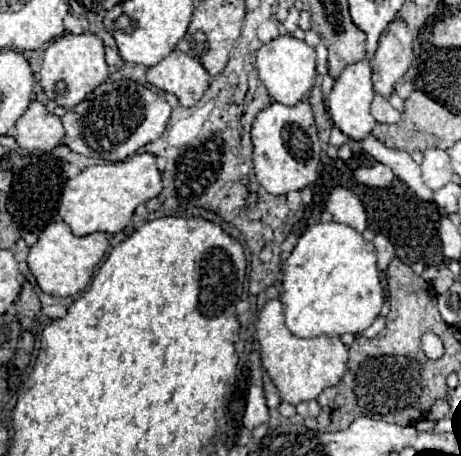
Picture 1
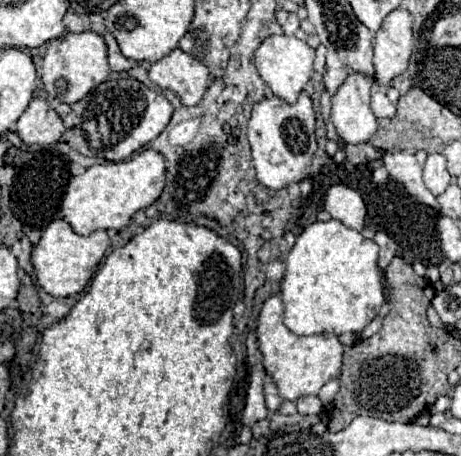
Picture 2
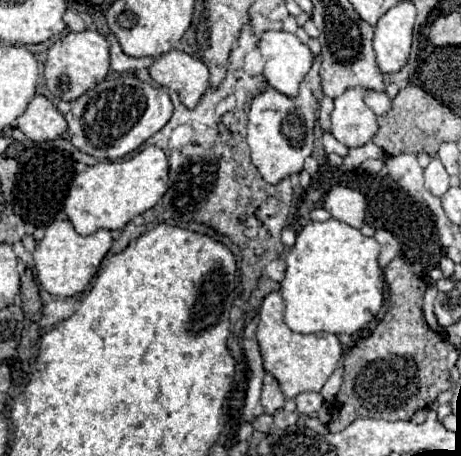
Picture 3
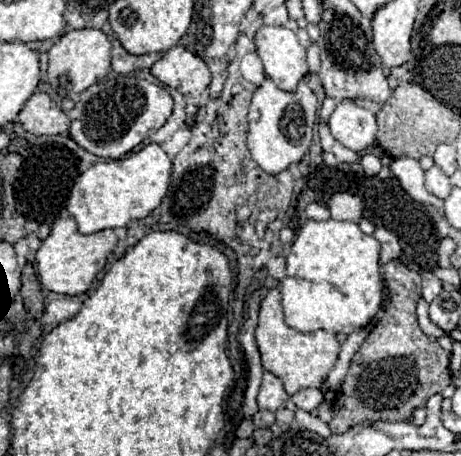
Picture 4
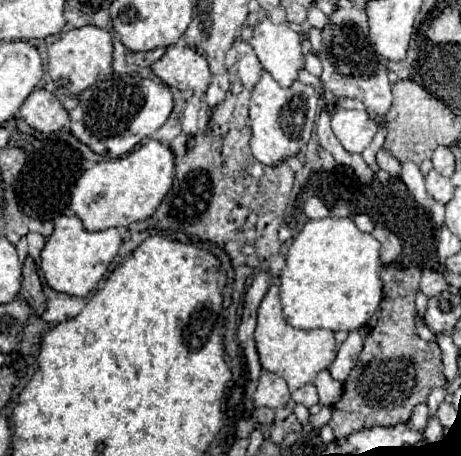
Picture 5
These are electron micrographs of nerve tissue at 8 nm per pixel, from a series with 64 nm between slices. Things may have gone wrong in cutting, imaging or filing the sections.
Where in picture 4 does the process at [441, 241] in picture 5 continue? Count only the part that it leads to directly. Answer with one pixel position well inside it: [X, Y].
[448, 247]

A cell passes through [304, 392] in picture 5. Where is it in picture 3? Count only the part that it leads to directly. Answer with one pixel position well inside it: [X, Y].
[308, 403]

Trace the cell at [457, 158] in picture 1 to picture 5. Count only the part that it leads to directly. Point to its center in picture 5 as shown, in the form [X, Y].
[443, 160]

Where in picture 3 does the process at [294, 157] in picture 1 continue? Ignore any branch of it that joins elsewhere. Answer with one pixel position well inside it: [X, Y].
[281, 129]

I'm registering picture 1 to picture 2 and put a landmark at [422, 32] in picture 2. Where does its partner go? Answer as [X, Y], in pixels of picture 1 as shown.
[422, 32]

